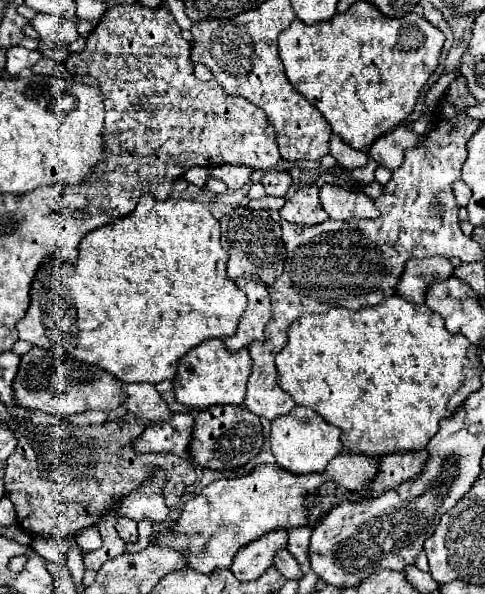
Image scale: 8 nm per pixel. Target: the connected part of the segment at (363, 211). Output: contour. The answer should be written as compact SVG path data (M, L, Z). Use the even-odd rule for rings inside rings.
M325 184L320 188L320 201L332 220L380 216L380 210L370 196L354 192L350 188L340 188L336 184Z

